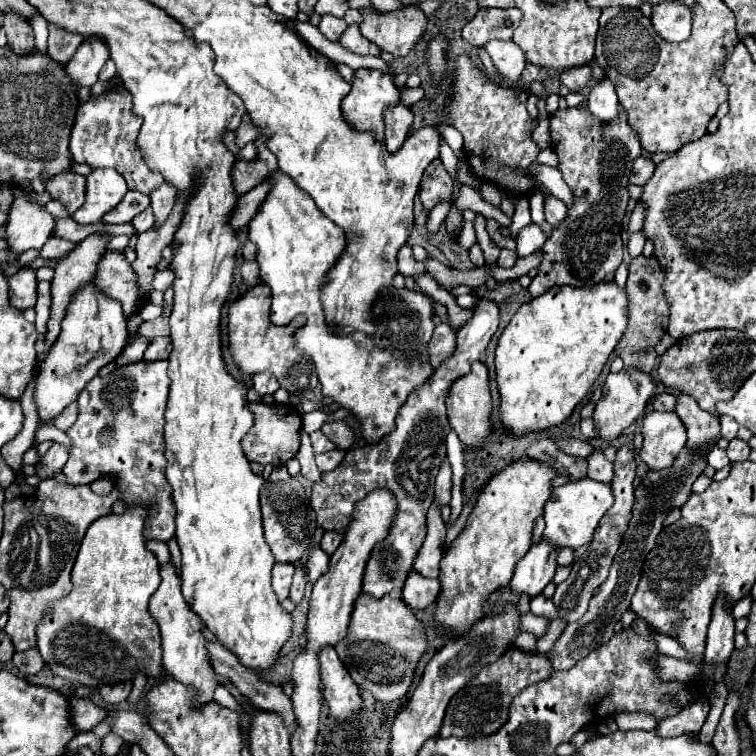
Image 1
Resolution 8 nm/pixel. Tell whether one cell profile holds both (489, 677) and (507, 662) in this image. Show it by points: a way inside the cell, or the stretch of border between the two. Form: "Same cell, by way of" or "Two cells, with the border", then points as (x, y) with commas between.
Same cell, by way of (500, 672)

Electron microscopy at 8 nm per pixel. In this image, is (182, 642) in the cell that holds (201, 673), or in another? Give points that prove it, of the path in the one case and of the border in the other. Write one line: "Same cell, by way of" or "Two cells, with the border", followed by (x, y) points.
Same cell, by way of (195, 662), (190, 646)

